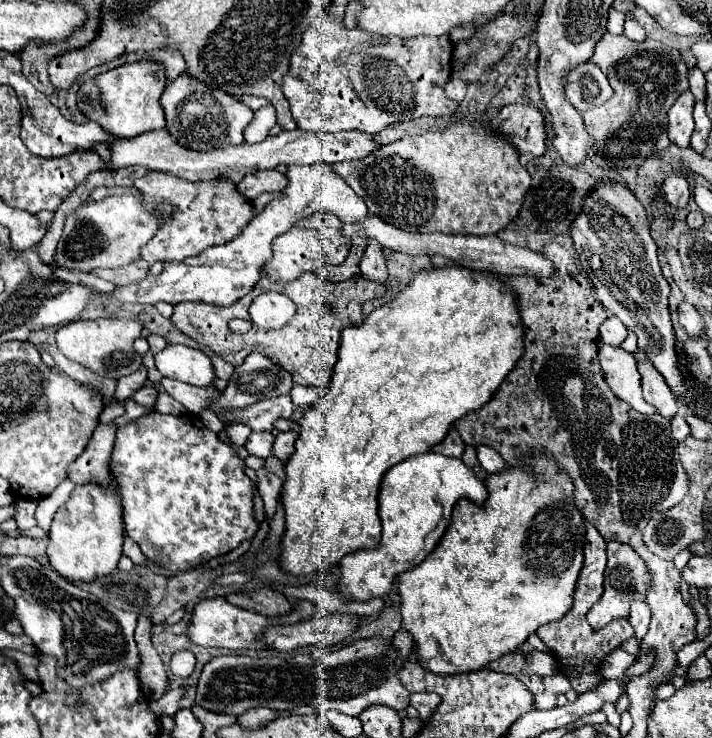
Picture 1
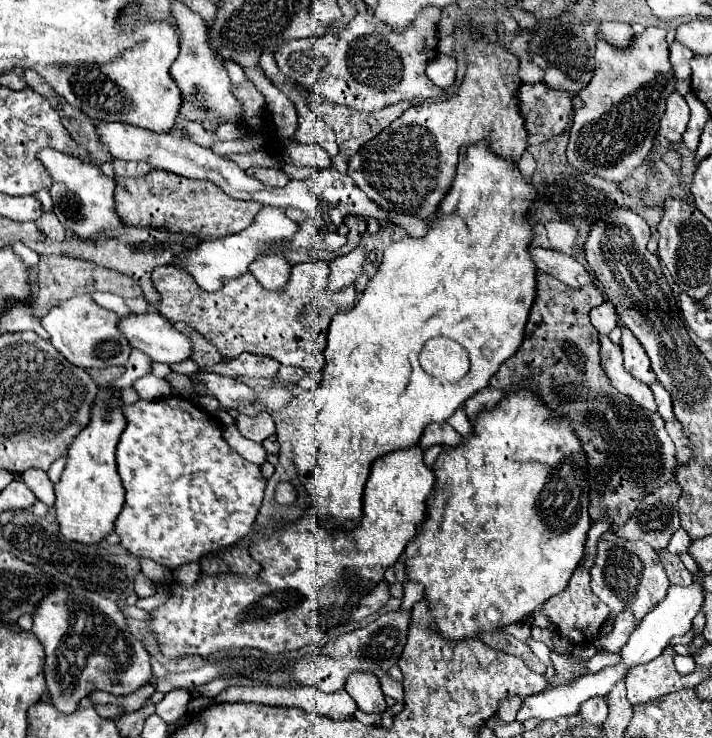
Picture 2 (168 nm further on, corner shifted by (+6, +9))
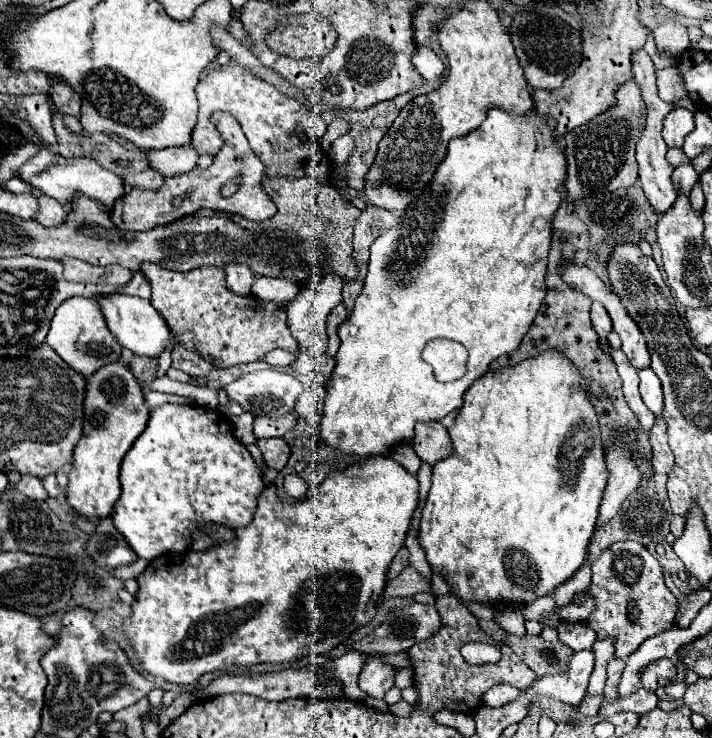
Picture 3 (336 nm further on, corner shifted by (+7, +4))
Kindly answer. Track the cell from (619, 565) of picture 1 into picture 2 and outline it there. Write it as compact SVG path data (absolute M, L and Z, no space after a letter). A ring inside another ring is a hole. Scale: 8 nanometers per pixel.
M613 531L605 533L597 545L597 557L595 565L591 567L591 591L597 595L599 601L609 605L611 619L617 617L623 609L631 609L641 621L649 609L659 605L669 589L669 579L665 575L663 563L657 555L657 551L647 545L645 541L625 541L617 537Z

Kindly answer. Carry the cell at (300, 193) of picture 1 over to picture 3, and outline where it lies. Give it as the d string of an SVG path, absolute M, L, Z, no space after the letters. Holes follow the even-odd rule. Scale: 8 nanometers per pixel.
M228 264L224 272L228 280L228 290L240 296L252 296L254 272L250 268L244 268L244 264Z

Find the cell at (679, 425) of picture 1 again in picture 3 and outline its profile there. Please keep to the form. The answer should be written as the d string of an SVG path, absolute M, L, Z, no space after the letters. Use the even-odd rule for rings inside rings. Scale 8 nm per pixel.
M652 368L640 370L640 394L642 394L644 404L656 416L660 416L660 412L662 412L662 386L660 386L660 378L656 378L656 374L652 374Z

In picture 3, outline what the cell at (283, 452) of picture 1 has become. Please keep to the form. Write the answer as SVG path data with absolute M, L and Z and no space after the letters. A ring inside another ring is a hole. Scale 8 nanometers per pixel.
M262 438L256 442L260 452L262 452L262 458L264 462L274 468L274 470L282 470L290 458L290 448L286 444L284 438Z

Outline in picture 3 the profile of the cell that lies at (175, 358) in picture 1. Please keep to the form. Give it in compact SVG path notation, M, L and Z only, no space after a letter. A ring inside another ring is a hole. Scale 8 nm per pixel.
M106 294L106 296L96 296L96 302L106 318L106 324L110 328L110 332L118 338L118 342L124 348L130 348L134 354L142 354L142 356L158 356L168 340L172 338L168 326L164 324L164 318L156 312L156 308L150 304L150 300L138 298L138 296L128 296L128 294Z

